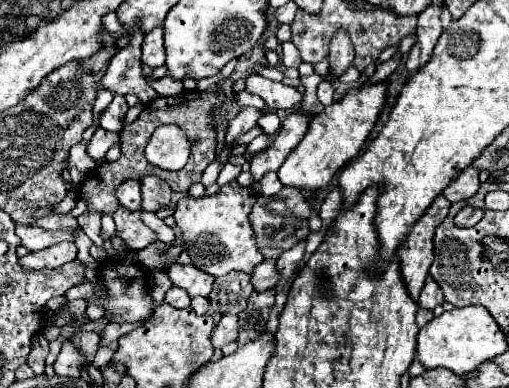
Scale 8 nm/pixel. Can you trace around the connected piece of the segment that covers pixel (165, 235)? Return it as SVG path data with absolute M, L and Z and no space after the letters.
M141 212L141 220L159 236L161 242L169 244L175 240L175 232L173 228L169 228L161 218L157 218L157 214L151 214L151 212Z

